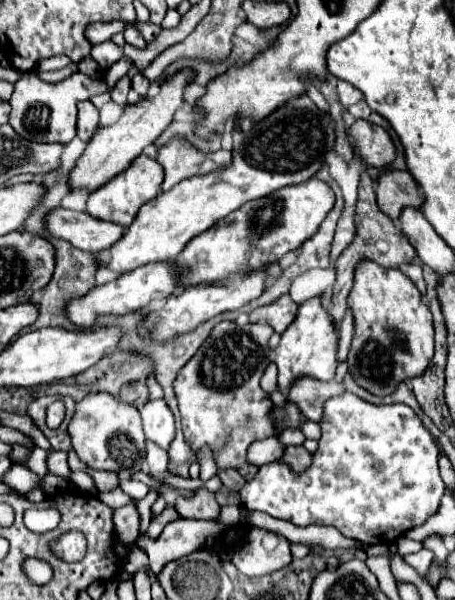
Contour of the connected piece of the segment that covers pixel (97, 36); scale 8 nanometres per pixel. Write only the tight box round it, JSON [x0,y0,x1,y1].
[85,21,129,44]

